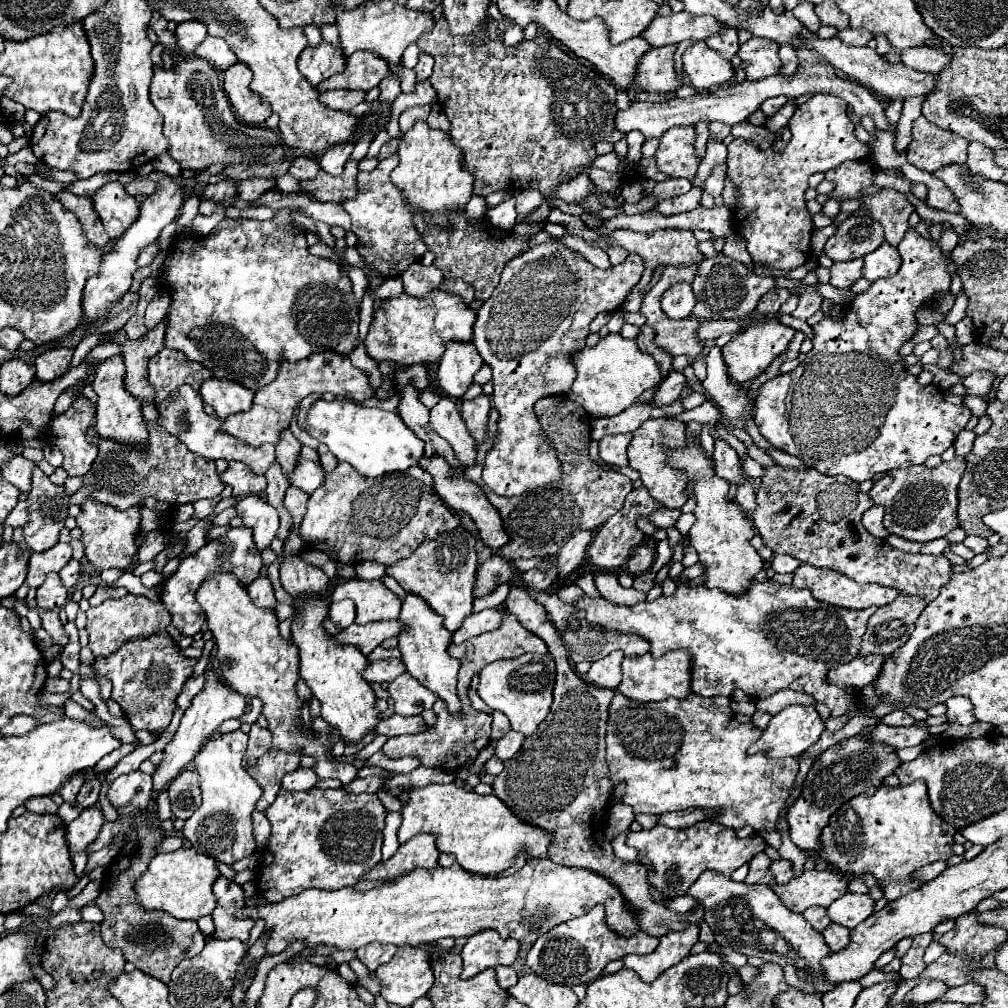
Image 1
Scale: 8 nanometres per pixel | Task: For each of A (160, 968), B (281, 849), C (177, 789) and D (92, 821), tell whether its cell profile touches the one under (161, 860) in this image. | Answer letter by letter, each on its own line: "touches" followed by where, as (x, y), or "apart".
A: touches (155, 910)
B: apart
C: apart
D: apart

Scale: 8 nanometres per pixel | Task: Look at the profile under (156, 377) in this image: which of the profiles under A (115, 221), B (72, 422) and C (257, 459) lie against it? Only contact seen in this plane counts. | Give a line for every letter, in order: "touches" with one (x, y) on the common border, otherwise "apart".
A: apart
B: apart
C: touches (176, 391)

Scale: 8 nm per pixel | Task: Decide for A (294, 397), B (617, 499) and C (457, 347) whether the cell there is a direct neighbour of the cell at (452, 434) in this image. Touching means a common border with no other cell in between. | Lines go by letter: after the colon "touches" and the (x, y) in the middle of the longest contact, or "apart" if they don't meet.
A: apart
B: touches (476, 459)
C: touches (450, 397)

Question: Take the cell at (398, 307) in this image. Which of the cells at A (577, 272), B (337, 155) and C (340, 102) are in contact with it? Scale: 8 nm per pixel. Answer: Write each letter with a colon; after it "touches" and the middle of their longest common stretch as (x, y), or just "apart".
A: touches (473, 326)
B: apart
C: apart

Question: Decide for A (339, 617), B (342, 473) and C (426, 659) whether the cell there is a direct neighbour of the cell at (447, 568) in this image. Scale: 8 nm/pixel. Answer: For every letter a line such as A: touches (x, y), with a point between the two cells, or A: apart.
A: apart
B: touches (421, 542)
C: touches (432, 610)

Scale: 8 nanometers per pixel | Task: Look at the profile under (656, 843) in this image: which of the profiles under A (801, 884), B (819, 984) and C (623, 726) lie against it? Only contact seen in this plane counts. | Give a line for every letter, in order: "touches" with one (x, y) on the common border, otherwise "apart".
A: apart
B: touches (703, 872)
C: touches (724, 825)

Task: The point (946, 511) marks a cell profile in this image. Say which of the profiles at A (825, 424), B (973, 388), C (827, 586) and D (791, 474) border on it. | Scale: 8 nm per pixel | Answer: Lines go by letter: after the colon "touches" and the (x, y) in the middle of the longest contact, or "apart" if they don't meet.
A: touches (904, 467)
B: apart
C: apart
D: touches (870, 498)

